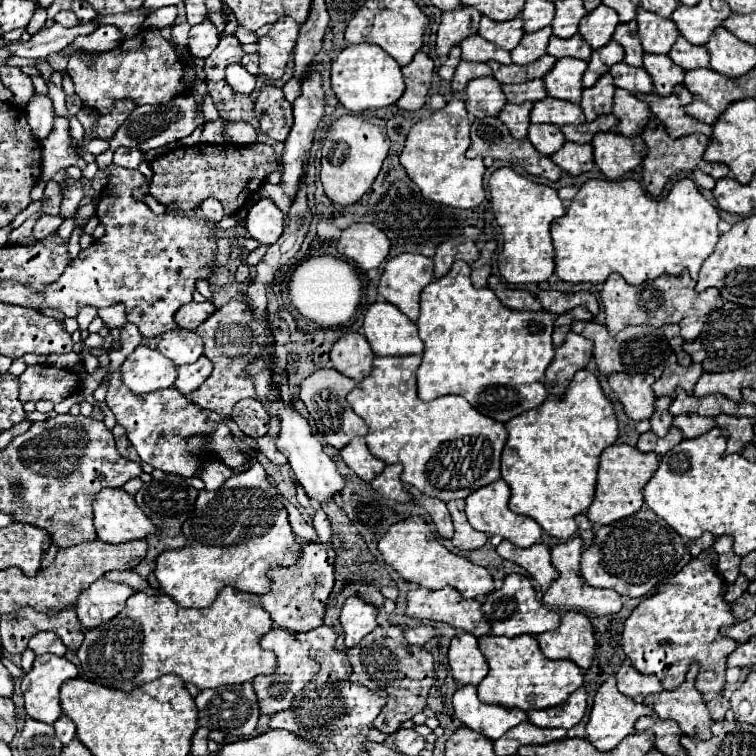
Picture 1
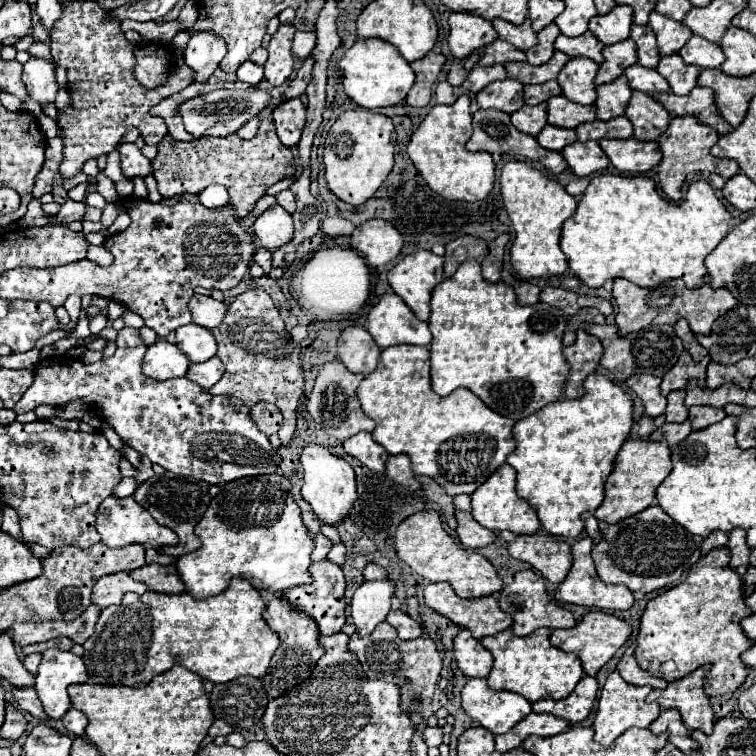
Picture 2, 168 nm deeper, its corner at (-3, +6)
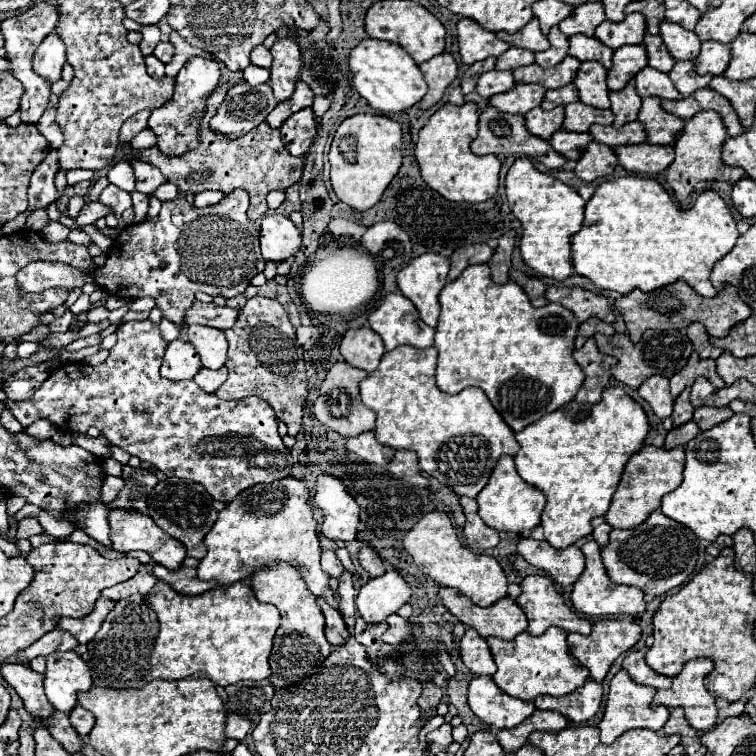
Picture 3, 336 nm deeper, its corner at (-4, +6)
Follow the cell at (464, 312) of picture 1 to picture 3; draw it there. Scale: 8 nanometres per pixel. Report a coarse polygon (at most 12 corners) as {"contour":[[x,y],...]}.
{"contour":[[486,264],[440,292],[436,382],[514,432],[574,400],[580,324]]}

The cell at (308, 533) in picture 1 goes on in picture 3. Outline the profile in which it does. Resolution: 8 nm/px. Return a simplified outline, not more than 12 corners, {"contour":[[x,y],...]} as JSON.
{"contour":[[334,550],[322,552],[322,570],[340,578],[344,572]]}

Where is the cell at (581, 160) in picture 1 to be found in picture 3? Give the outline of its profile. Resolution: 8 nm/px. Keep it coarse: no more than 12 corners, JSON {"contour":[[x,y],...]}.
{"contour":[[594,142],[576,164],[576,176],[594,182],[614,172],[614,148]]}

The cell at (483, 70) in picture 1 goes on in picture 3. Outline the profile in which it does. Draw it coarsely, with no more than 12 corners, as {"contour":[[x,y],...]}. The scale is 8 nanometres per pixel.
{"contour":[[510,70],[486,72],[478,78],[482,98],[508,92],[516,86]]}

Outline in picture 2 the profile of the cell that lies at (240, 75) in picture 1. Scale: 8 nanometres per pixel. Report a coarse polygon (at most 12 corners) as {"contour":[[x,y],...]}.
{"contour":[[243,62],[237,78],[251,86],[263,80],[263,68]]}

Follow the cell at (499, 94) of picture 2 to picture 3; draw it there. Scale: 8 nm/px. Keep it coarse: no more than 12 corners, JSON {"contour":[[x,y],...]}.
{"contour":[[518,84],[490,104],[510,114],[526,114],[542,104],[546,88]]}

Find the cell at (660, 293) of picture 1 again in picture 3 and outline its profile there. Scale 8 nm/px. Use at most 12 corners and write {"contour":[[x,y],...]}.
{"contour":[[682,280],[616,298],[632,342],[702,322],[728,336],[752,314],[736,288],[716,298]]}

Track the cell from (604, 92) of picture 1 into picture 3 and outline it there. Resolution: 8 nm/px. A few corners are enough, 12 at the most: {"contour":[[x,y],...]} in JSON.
{"contour":[[636,82],[610,92],[614,126],[622,128],[638,120],[642,98]]}

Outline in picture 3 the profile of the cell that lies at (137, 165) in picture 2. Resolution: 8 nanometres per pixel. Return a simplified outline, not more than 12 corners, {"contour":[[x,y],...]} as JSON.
{"contour":[[138,160],[130,166],[136,172],[136,190],[154,196],[166,184],[164,174]]}

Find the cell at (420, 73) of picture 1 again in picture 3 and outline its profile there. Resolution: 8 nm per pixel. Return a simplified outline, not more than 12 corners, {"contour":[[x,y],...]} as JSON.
{"contour":[[452,54],[436,56],[420,66],[428,94],[420,108],[438,104],[456,80]]}

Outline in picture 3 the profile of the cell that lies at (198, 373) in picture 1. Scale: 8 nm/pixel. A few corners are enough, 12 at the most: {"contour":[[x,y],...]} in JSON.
{"contour":[[202,368],[194,382],[214,394],[228,376],[226,368]]}

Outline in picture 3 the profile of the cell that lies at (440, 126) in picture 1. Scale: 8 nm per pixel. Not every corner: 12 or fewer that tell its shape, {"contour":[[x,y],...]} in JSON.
{"contour":[[444,104],[414,148],[424,182],[452,202],[498,190],[500,160],[476,156],[478,106]]}

